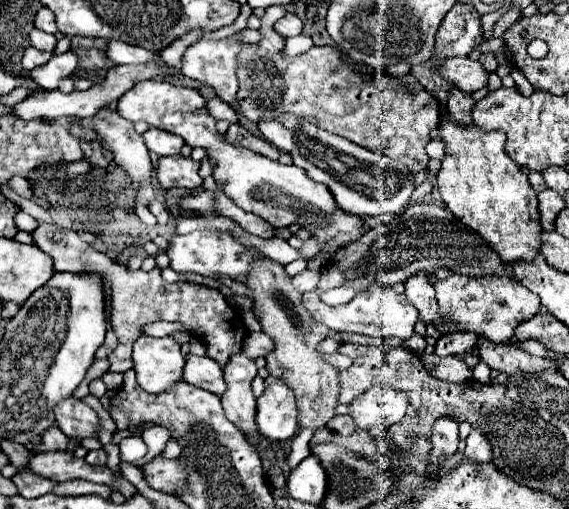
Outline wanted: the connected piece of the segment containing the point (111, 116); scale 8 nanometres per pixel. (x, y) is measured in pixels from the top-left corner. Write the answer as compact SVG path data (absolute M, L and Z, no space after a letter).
M104 108L102 112L94 114L94 130L112 148L116 164L130 174L134 190L138 190L144 182L150 182L150 154L142 136L136 134L132 122L124 120L118 112Z

